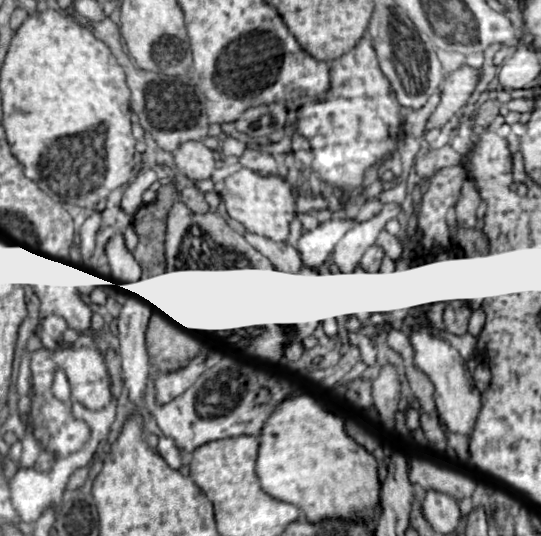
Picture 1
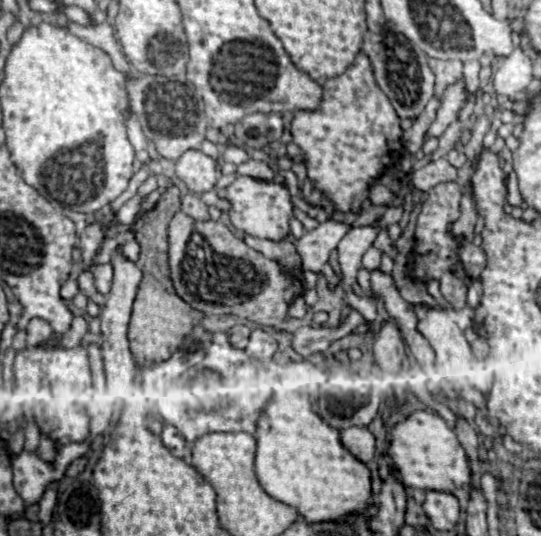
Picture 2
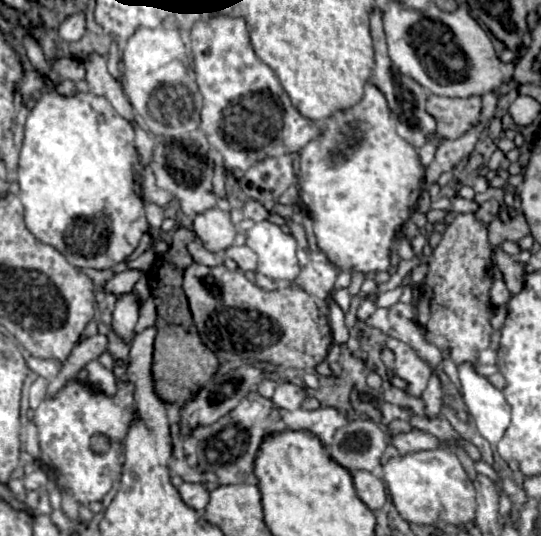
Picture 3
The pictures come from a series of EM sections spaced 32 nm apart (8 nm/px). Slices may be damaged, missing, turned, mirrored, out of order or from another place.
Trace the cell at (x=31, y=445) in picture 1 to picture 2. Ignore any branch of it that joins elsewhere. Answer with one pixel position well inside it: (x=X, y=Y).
(x=33, y=434)

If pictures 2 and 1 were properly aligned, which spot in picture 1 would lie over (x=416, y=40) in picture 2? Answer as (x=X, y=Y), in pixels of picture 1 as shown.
(x=422, y=26)

